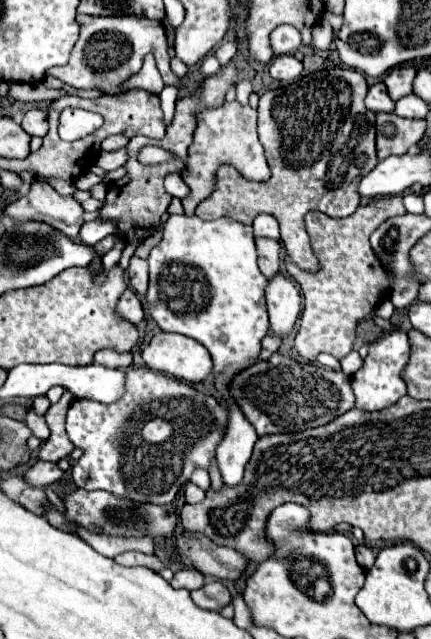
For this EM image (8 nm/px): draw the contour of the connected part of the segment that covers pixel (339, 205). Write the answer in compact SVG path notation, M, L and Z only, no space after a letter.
M332 68L262 94L258 108L260 142L266 150L272 176L266 182L252 182L240 176L236 168L220 166L216 188L198 204L196 216L202 220L226 216L252 224L256 214L272 214L280 222L282 242L290 260L306 272L318 272L320 262L310 248L304 228L306 212L320 210L332 218L350 216L362 200L358 194L360 178L378 164L374 142L376 114L364 106L366 92L368 84L362 72Z

